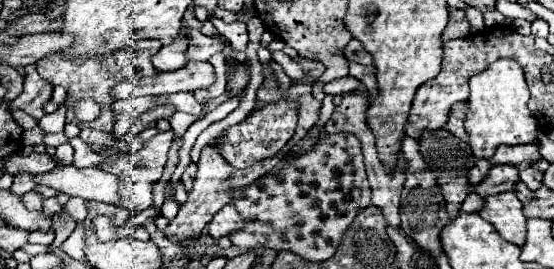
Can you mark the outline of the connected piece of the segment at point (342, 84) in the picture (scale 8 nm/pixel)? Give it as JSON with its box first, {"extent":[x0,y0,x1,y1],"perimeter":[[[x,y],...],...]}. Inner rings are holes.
{"extent":[323,77,361,95],"perimeter":[[[341,77],[341,79],[333,80],[325,85],[323,91],[330,95],[343,95],[349,91],[355,91],[361,87],[361,81],[355,77]]]}

